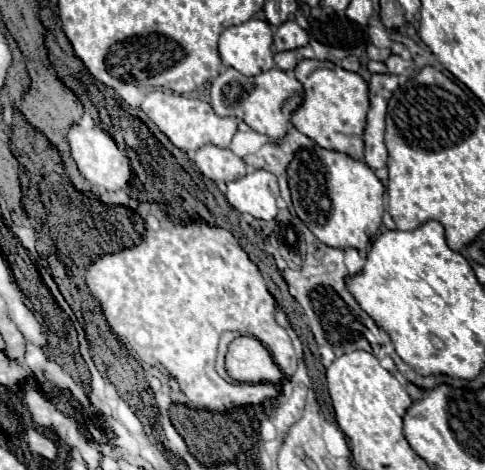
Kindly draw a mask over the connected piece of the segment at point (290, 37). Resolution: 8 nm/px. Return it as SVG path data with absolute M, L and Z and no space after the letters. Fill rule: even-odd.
M286 20L274 32L274 46L278 52L294 50L306 44L308 44L308 34L294 20Z

